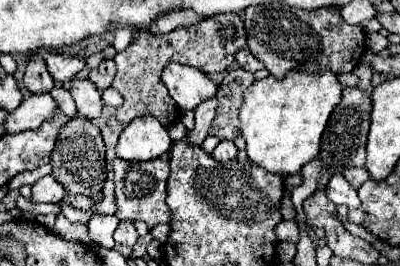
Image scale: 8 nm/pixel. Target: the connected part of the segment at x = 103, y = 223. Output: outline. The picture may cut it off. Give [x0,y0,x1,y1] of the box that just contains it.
[89,215,119,249]

